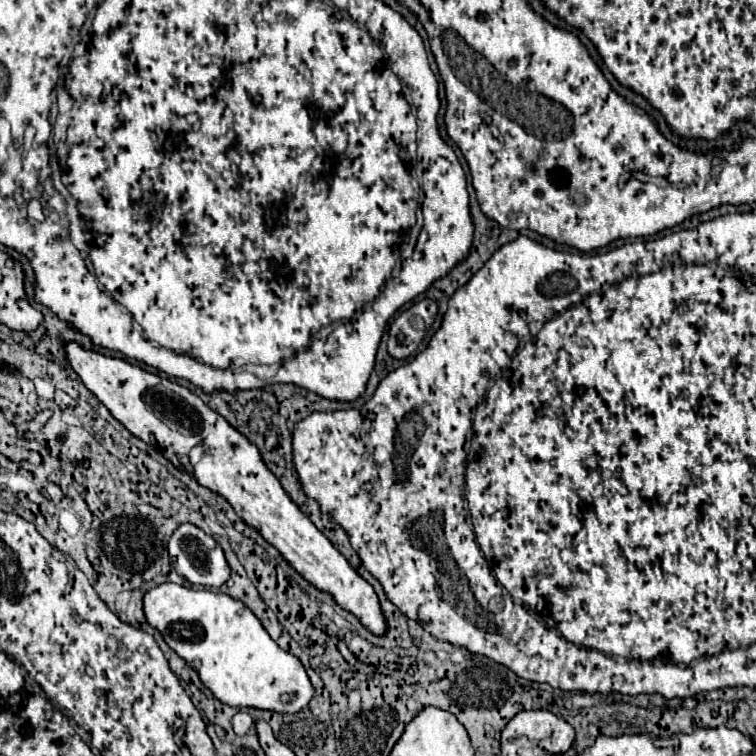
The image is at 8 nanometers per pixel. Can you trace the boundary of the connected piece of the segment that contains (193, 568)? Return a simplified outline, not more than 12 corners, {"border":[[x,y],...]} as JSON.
{"border":[[192,523],[170,537],[170,561],[194,585],[230,577],[222,547]]}

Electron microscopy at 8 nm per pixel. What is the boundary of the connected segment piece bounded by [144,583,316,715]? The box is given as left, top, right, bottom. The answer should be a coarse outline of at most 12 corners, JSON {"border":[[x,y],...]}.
{"border":[[162,583],[148,623],[226,705],[294,715],[300,659],[226,593]]}

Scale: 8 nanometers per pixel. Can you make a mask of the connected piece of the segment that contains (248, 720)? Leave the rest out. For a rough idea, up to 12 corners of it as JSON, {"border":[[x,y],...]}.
{"border":[[238,711],[232,717],[236,735],[246,735],[252,719],[246,711]]}

